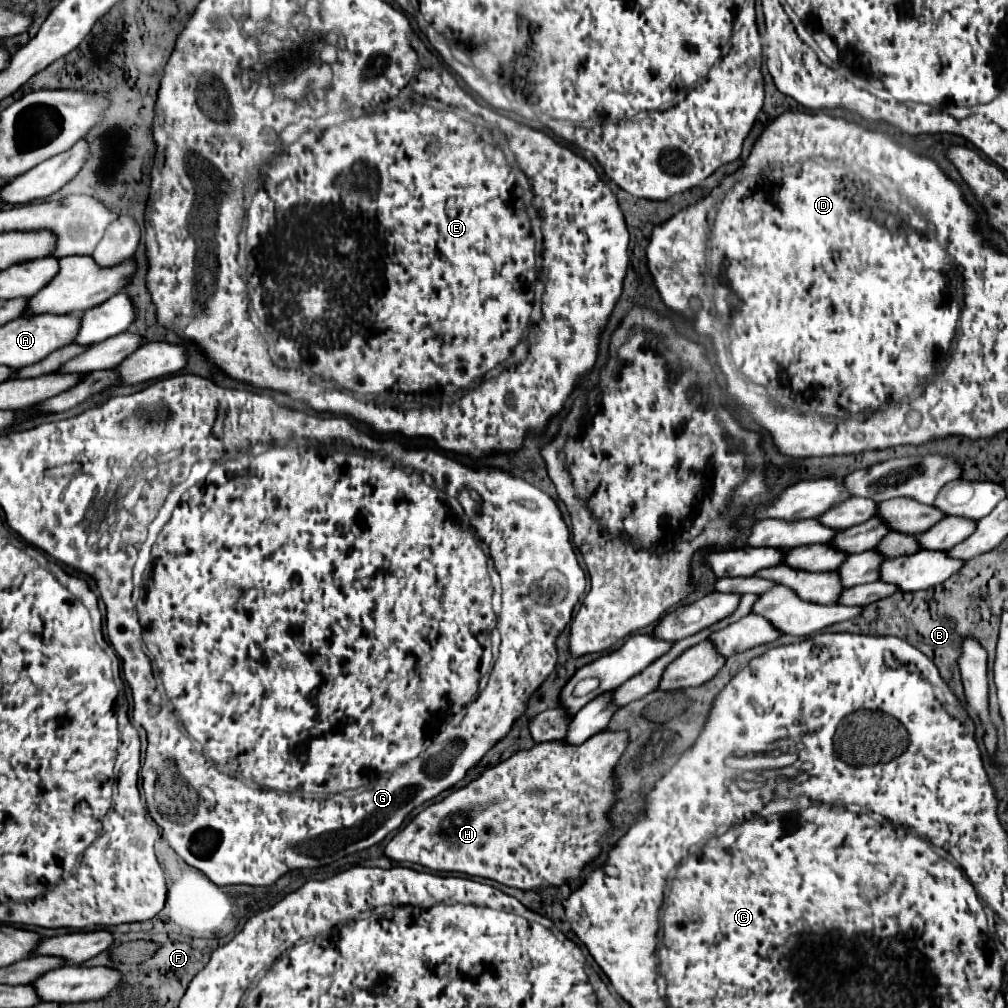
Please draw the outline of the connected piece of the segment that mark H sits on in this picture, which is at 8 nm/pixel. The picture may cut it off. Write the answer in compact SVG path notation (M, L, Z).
M600 731L578 747L562 741L550 741L538 743L530 751L520 751L508 761L486 769L482 777L476 779L480 783L472 781L418 813L400 833L392 837L384 853L398 863L410 861L440 873L456 871L470 877L484 877L522 891L540 889L544 885L560 887L562 883L576 879L584 865L600 853L600 845L594 847L594 843L600 843L598 839L606 837L608 831L608 801L612 803L616 793L614 765L622 757L626 745L628 733Z

